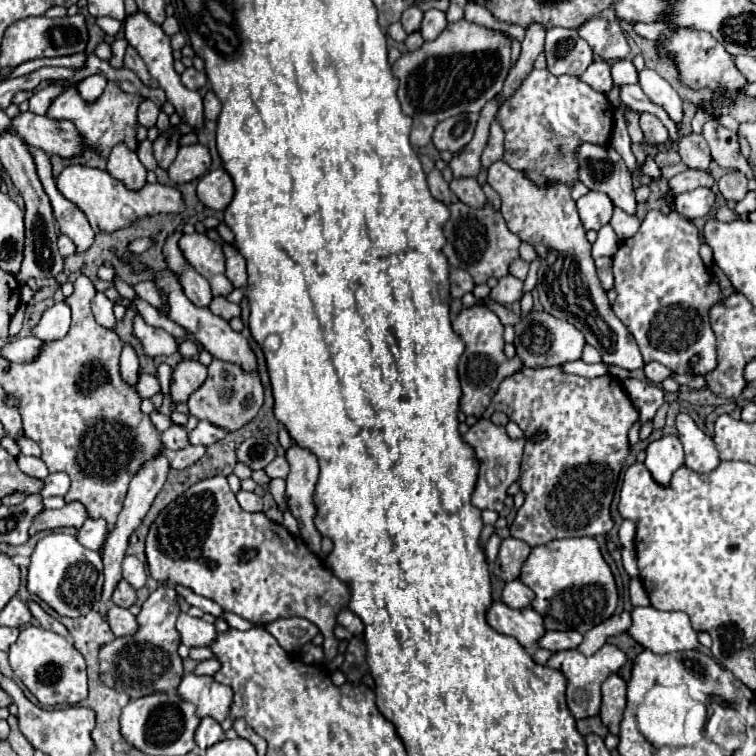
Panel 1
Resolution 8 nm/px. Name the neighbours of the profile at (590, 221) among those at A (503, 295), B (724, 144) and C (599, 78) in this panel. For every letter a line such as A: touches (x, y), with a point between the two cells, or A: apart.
A: apart
B: apart
C: apart

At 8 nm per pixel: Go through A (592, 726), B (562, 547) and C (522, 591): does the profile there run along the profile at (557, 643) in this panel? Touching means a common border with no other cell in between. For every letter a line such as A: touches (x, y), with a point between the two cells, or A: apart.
A: apart
B: touches (566, 630)
C: apart

